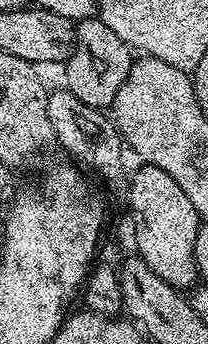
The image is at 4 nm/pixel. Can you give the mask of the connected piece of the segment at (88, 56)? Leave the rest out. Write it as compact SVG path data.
M98 16L75 22L75 45L65 62L66 88L77 99L97 110L106 110L113 103L121 83L131 70L133 50L117 37L116 32L99 20Z

